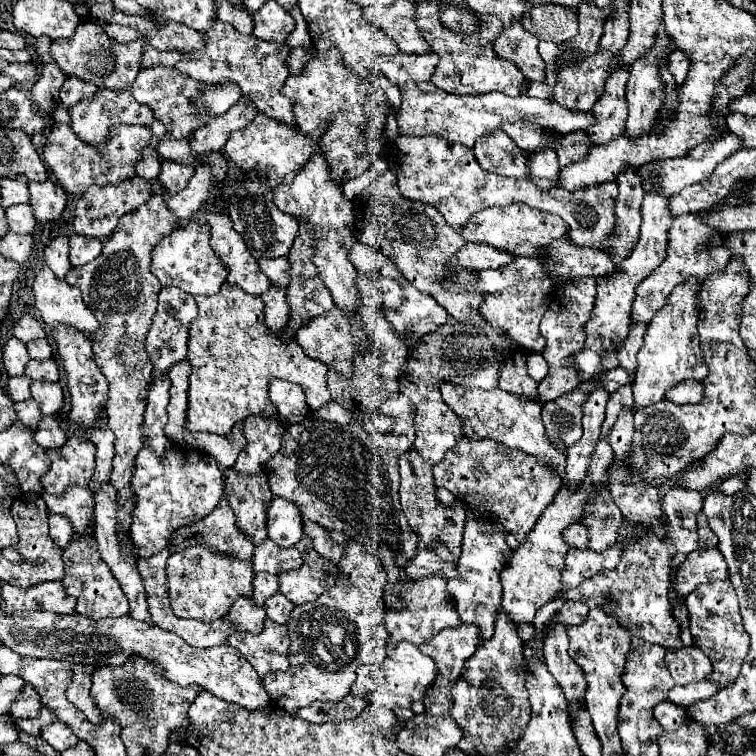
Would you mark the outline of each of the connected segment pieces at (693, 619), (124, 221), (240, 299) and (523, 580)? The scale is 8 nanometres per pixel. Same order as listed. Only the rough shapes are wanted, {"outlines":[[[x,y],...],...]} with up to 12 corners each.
{"outlines":[[[731,580],[687,596],[693,642],[709,682],[735,682],[749,652]],[[161,194],[123,216],[65,280],[99,328],[111,486],[127,544],[161,284],[151,250],[177,228]],[[233,284],[195,298],[187,422],[277,416],[273,378],[331,402],[327,366]],[[589,476],[563,486],[501,570],[513,624],[561,592],[561,532],[593,498]]]}

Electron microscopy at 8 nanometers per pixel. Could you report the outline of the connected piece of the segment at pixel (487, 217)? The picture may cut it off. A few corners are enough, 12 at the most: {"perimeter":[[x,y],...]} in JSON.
{"perimeter":[[527,204],[473,214],[467,242],[539,256],[567,236],[555,214]]}

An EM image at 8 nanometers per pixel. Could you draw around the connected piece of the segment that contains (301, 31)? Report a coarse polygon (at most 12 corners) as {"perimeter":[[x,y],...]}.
{"perimeter":[[298,4],[289,10],[296,22],[285,43],[290,48],[313,46]]}

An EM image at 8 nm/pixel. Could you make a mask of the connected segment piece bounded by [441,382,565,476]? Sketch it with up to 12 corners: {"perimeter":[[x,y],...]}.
{"perimeter":[[441,384],[467,438],[497,440],[565,472],[543,404]]}

